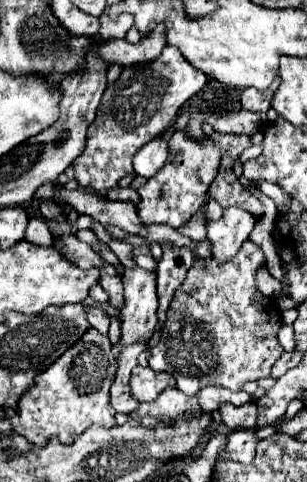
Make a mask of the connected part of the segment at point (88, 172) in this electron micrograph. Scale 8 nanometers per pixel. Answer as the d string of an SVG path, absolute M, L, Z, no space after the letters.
M170 44L164 46L164 50L162 50L162 54L158 58L154 58L150 62L132 64L132 66L124 68L122 76L118 78L118 82L114 86L110 86L106 90L106 94L102 96L102 102L100 102L98 112L96 112L96 120L88 128L86 148L76 158L76 162L72 164L74 178L76 178L78 186L80 188L92 188L94 192L108 192L108 190L112 190L122 176L132 172L132 158L134 158L134 154L146 142L154 140L164 130L168 130L168 126L176 120L180 108L192 96L196 96L204 86L206 86L206 76L200 70L196 70L194 66L190 66L190 62L184 60L182 52L176 46L170 46Z

